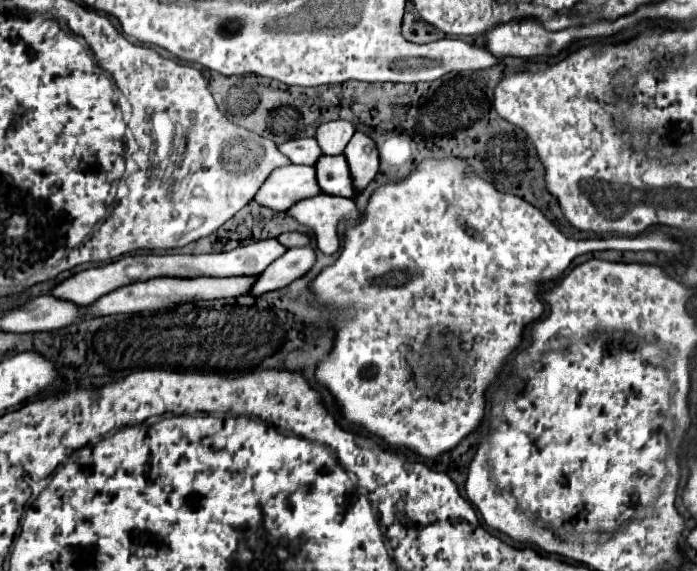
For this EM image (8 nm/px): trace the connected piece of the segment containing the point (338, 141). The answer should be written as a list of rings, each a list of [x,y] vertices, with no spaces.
[[[336,119],[336,121],[322,123],[318,127],[316,141],[318,141],[320,149],[324,151],[324,155],[340,155],[340,153],[344,153],[344,147],[348,145],[348,141],[352,139],[354,133],[356,133],[356,127],[350,121]]]

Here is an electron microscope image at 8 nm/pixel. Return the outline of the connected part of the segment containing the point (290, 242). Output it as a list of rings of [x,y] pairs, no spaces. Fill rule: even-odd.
[[[282,233],[278,237],[278,241],[286,247],[302,247],[302,245],[308,245],[310,243],[310,237],[306,233]]]

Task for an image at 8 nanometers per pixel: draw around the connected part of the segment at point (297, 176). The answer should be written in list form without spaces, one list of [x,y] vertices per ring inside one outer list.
[[[288,165],[276,169],[272,177],[268,177],[268,181],[260,187],[260,193],[256,193],[254,201],[276,211],[288,211],[298,201],[320,193],[322,189],[316,181],[314,167]]]

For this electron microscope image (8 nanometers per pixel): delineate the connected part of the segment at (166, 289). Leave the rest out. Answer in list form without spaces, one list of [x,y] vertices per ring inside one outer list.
[[[256,275],[254,277],[190,277],[190,279],[180,279],[180,277],[156,277],[156,279],[148,279],[148,281],[138,281],[126,287],[120,287],[104,297],[100,297],[98,301],[94,301],[92,305],[88,305],[82,313],[86,319],[94,319],[94,317],[106,317],[106,315],[116,315],[116,313],[138,313],[138,311],[146,311],[146,309],[162,309],[162,307],[172,307],[178,303],[188,303],[188,301],[200,301],[200,299],[222,299],[222,297],[240,297],[240,295],[248,295],[252,285],[256,283]]]

